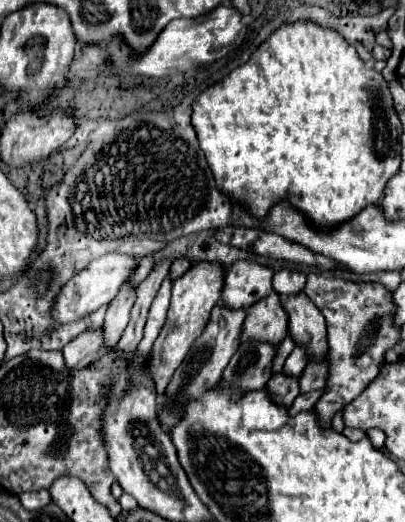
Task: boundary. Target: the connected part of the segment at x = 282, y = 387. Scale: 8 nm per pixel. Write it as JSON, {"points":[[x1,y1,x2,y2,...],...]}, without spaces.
{"points":[[283,372,271,376,271,380,267,382,265,392,269,394,269,398,273,402,277,402,279,406,291,406,293,400,299,396,299,386,297,386,297,378,289,378]]}

